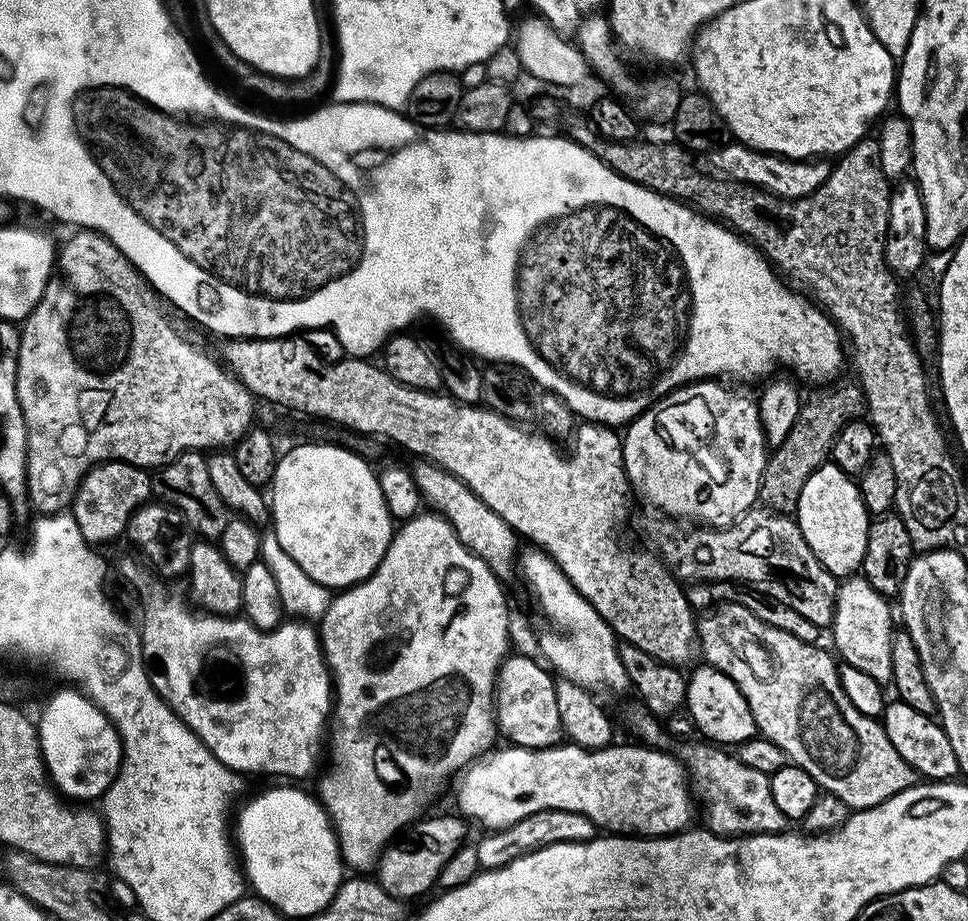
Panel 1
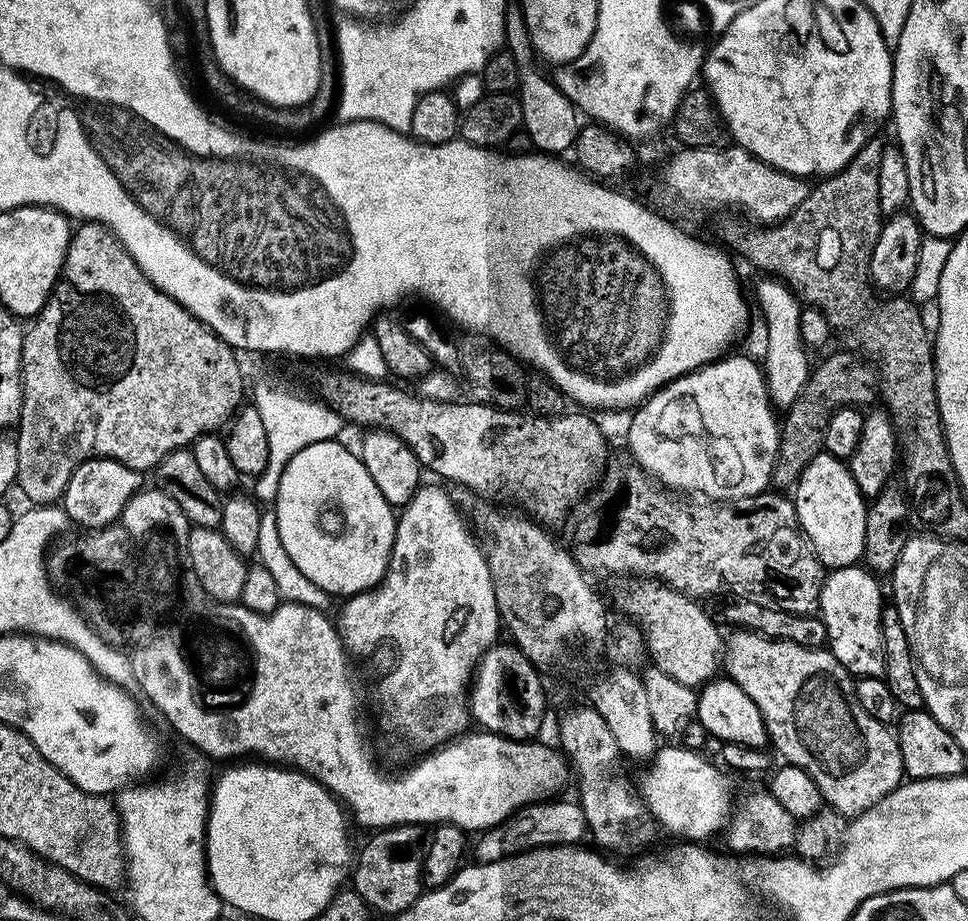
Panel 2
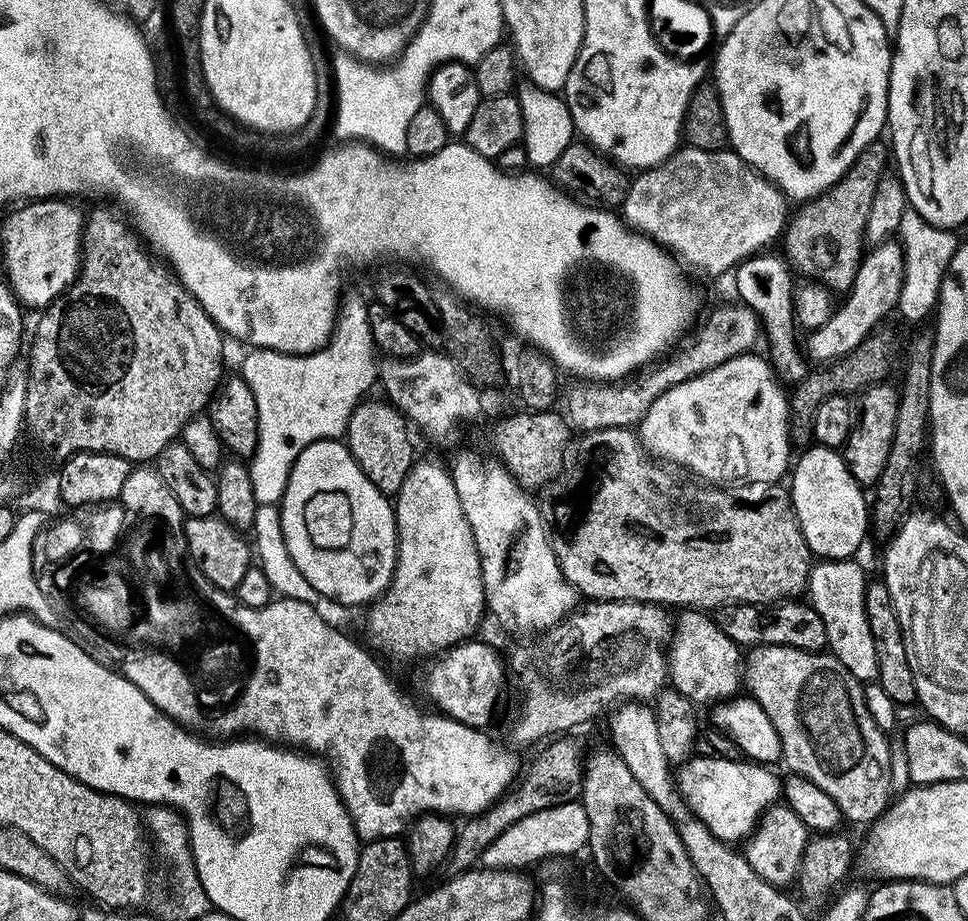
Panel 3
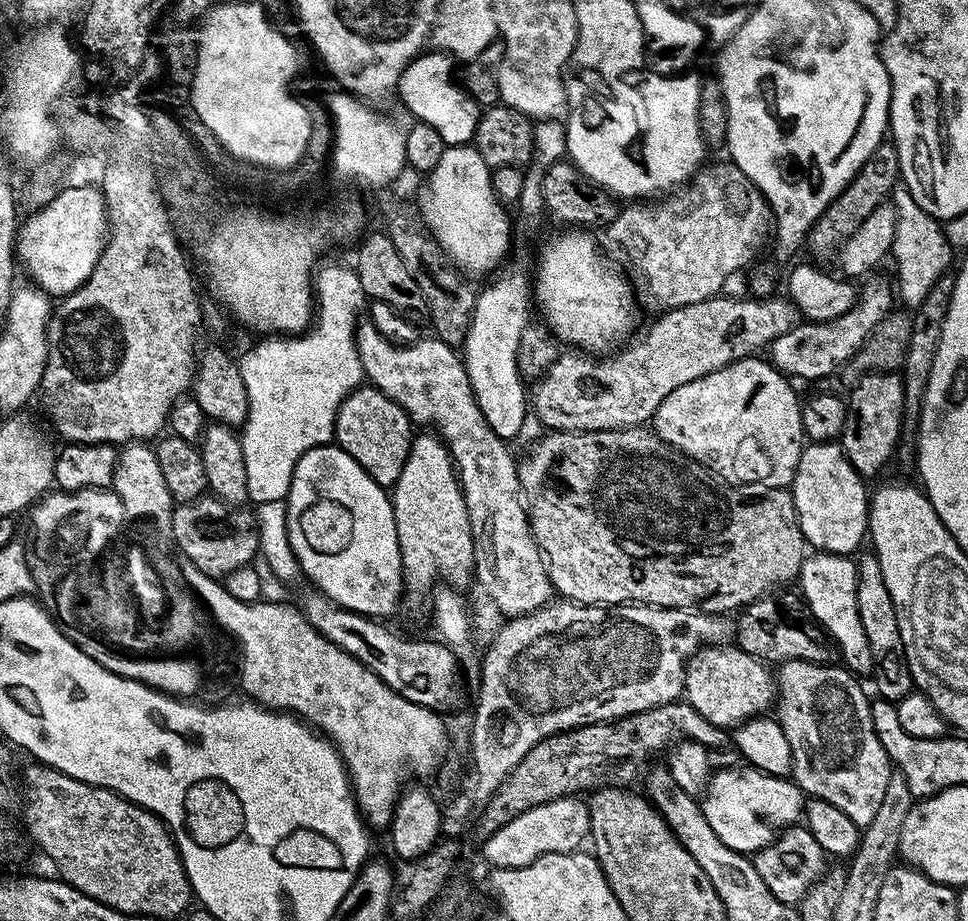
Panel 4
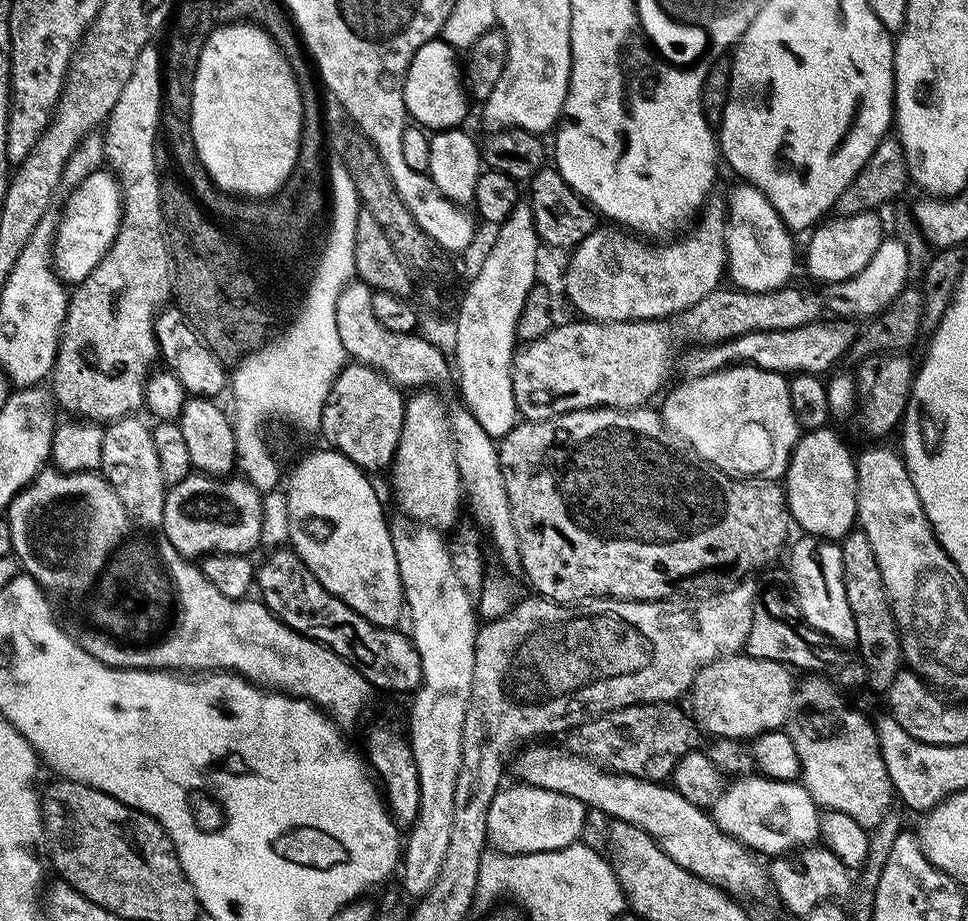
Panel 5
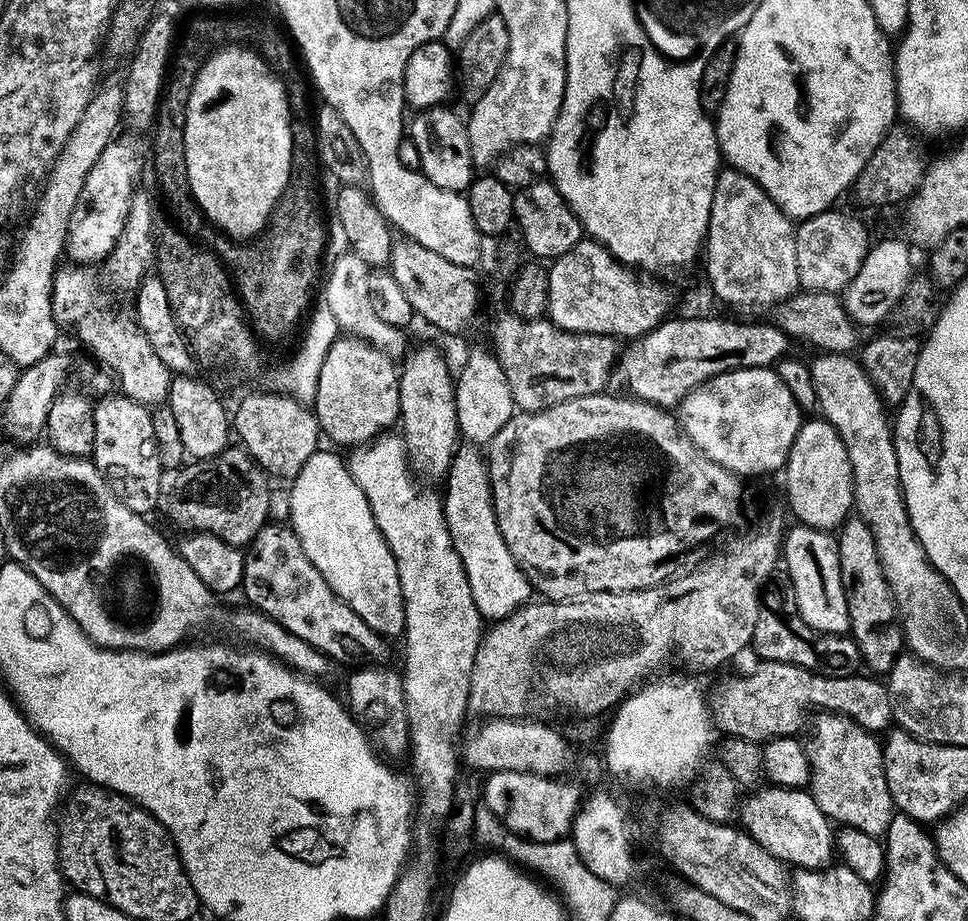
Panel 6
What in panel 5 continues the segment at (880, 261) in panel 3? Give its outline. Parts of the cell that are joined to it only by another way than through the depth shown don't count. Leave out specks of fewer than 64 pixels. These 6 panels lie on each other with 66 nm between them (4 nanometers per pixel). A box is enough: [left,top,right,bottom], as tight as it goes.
[688,318,858,376]

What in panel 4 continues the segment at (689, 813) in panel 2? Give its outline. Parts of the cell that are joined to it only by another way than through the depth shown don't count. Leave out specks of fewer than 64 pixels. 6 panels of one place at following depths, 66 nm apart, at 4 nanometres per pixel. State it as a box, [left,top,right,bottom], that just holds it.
[702,767,806,854]

